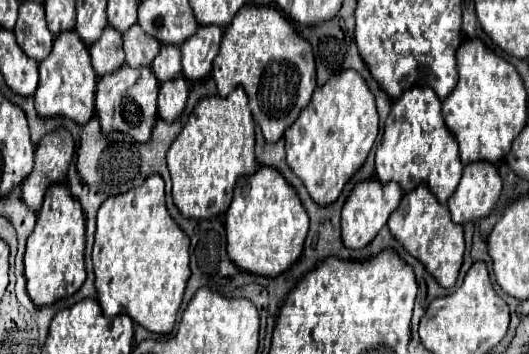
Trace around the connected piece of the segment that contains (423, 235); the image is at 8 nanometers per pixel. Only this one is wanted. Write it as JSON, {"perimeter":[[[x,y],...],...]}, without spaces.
{"perimeter":[[[417,187],[411,193],[405,193],[397,211],[389,217],[389,233],[417,259],[425,269],[437,279],[441,287],[451,287],[457,281],[461,263],[463,263],[463,227],[451,221],[447,205],[437,203],[435,195],[427,187]]]}

